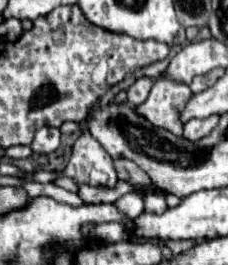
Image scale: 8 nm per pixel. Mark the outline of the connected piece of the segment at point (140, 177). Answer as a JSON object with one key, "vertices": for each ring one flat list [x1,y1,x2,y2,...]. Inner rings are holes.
{"vertices":[[114,159,114,165,116,165,116,171,118,171,118,179,126,181,126,183,132,183,132,187,136,187,136,193,140,197,146,197,150,193,166,197,166,193,162,189,158,189,152,183,152,179,136,163,132,163,128,159],[148,187,156,187,156,191,148,191]]}

